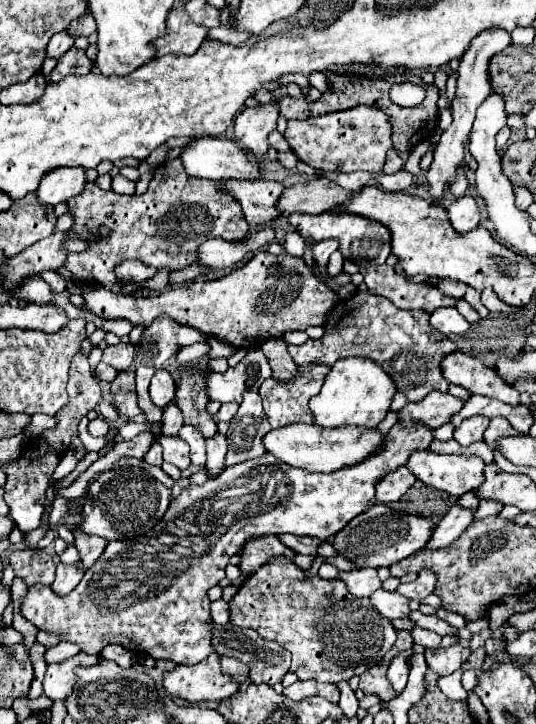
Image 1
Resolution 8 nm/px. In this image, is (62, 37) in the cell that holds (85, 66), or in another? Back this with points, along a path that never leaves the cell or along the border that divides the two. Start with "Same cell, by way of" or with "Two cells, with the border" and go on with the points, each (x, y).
Two cells, with the border (56, 61), (59, 61), (59, 58), (61, 58), (61, 56), (63, 56), (63, 54), (65, 54), (65, 52), (69, 50), (69, 48), (74, 47)

